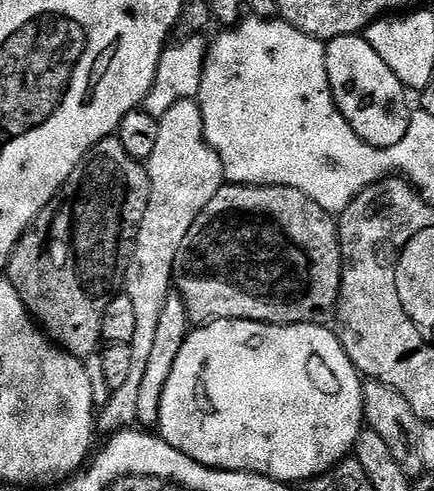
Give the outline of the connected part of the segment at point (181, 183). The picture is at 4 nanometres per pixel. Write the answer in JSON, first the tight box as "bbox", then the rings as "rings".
{"bbox":[125,101,225,372],"rings":[[[198,101],[179,102],[159,119],[157,149],[145,165],[147,175],[151,177],[151,203],[139,230],[135,256],[127,269],[125,283],[125,297],[133,300],[133,312],[137,316],[137,329],[133,332],[129,351],[131,362],[139,372],[149,364],[161,310],[165,308],[167,297],[173,293],[173,275],[180,253],[203,209],[225,184],[223,161],[207,143],[203,131],[203,110]]]}

